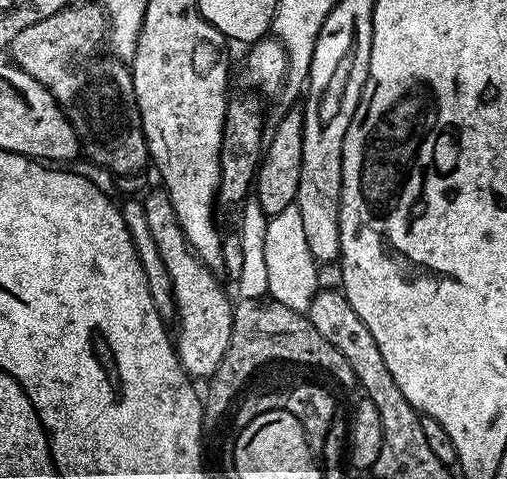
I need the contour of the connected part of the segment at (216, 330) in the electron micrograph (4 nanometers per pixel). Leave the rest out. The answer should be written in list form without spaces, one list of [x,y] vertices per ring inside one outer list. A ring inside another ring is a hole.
[[[156,188],[147,198],[142,199],[142,204],[151,239],[157,245],[157,252],[161,252],[161,260],[165,260],[169,280],[173,280],[175,318],[179,322],[179,331],[174,331],[173,334],[175,353],[192,379],[210,379],[225,356],[225,348],[229,348],[229,336],[233,328],[232,299],[227,299],[222,284],[215,279],[218,278],[216,271],[210,270],[191,251],[191,245],[185,240],[181,226],[177,223],[177,216],[166,190]]]

